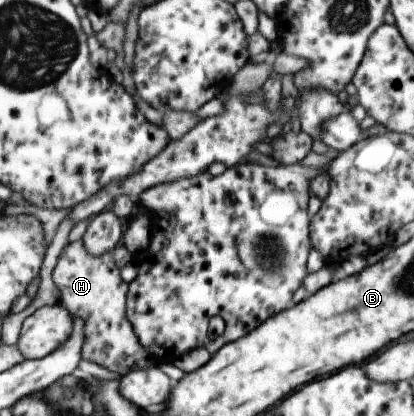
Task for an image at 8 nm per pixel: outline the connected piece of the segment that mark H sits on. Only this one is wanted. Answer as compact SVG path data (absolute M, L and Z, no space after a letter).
M81 239L67 243L62 249L50 275L60 294L58 303L72 317L83 320L83 344L79 350L81 358L118 374L119 379L129 372L147 370L147 367L151 369L156 363L139 344L125 316L127 283L121 280L120 269L113 264L111 253L89 256L81 246Z

